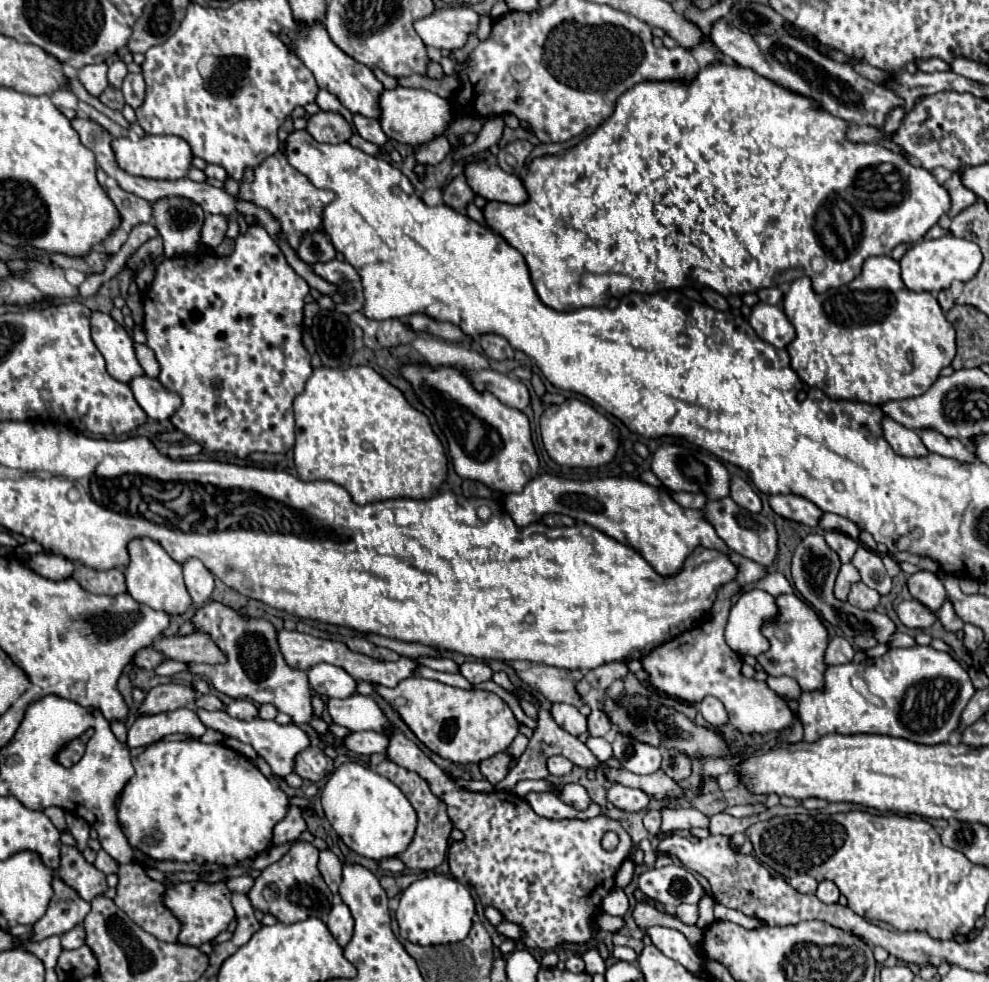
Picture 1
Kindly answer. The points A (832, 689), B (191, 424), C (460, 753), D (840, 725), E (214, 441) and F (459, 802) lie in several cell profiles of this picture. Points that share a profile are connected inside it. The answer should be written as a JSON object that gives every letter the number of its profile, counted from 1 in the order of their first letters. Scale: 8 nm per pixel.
{"A":1,"B":2,"C":3,"D":1,"E":2,"F":4}

